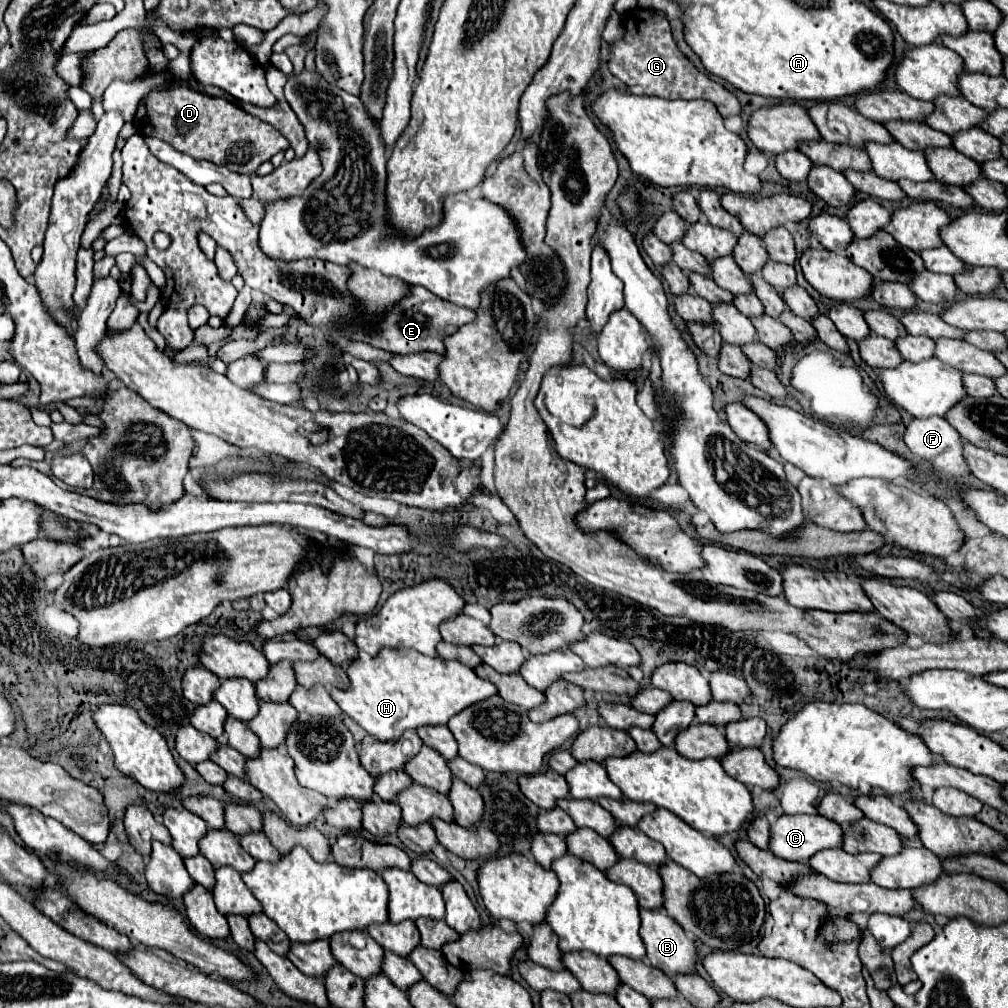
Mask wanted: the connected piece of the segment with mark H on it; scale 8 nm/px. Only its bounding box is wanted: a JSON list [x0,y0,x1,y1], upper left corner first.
[331,648,497,740]

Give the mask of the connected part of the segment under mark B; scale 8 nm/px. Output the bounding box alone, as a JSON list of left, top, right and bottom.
[639,910,695,976]

